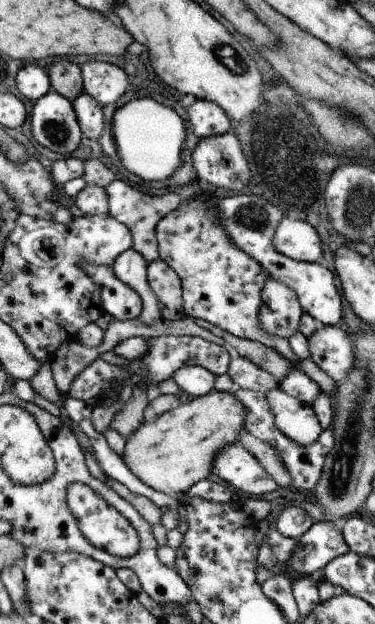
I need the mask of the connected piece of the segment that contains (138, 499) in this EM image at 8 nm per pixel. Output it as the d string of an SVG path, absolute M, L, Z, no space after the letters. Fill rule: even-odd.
M104 473L106 482L112 487L122 498L125 498L132 506L146 519L146 522L150 524L153 530L153 534L156 537L159 546L166 546L168 530L162 526L162 512L163 510L158 508L154 502L150 502L148 498L144 496L138 496L130 492L126 486L120 484L118 480L110 478L108 474Z

